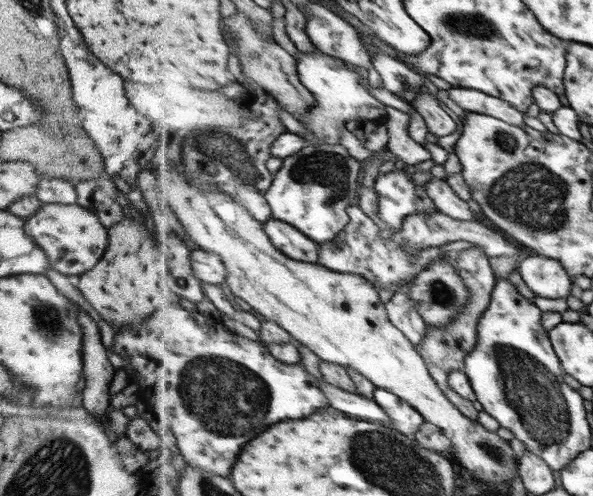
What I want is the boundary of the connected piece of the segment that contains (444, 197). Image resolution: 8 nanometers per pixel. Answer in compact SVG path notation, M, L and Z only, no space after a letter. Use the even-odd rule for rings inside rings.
M431 176L431 180L424 186L432 201L437 204L438 211L459 221L477 221L477 209L472 201L463 201L445 180Z

